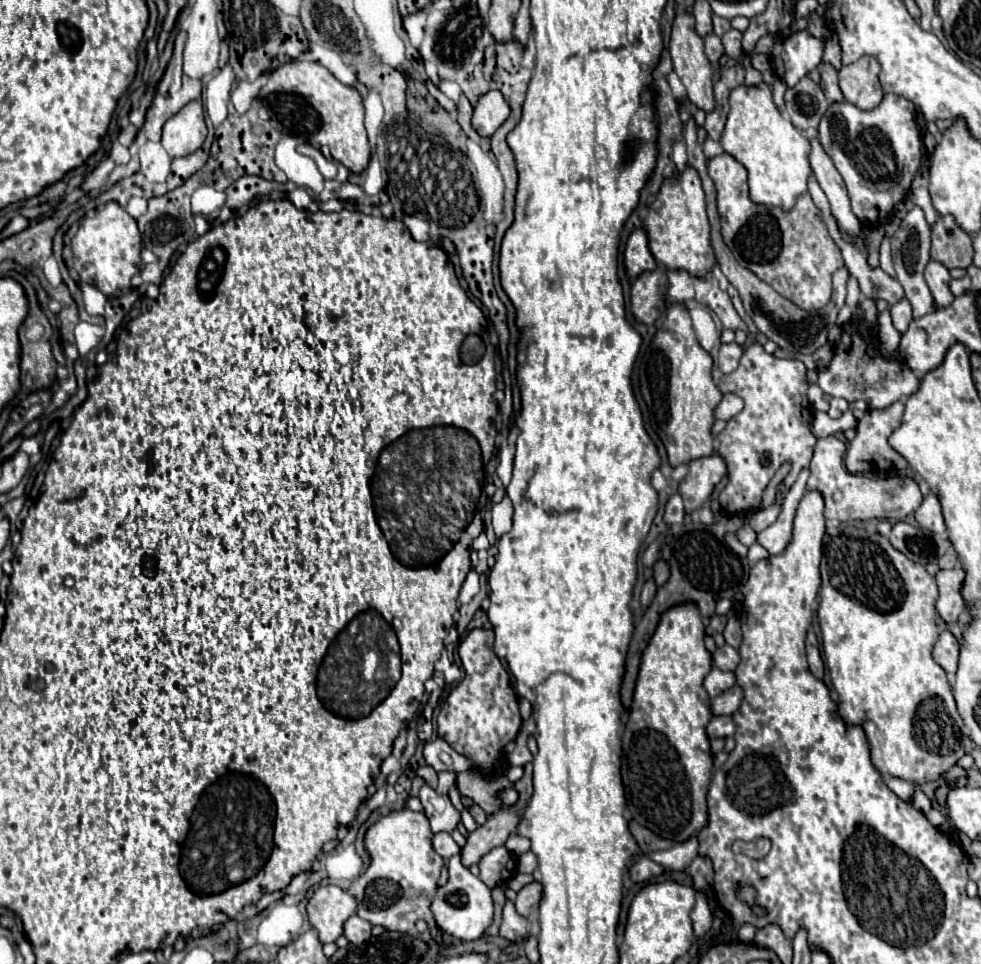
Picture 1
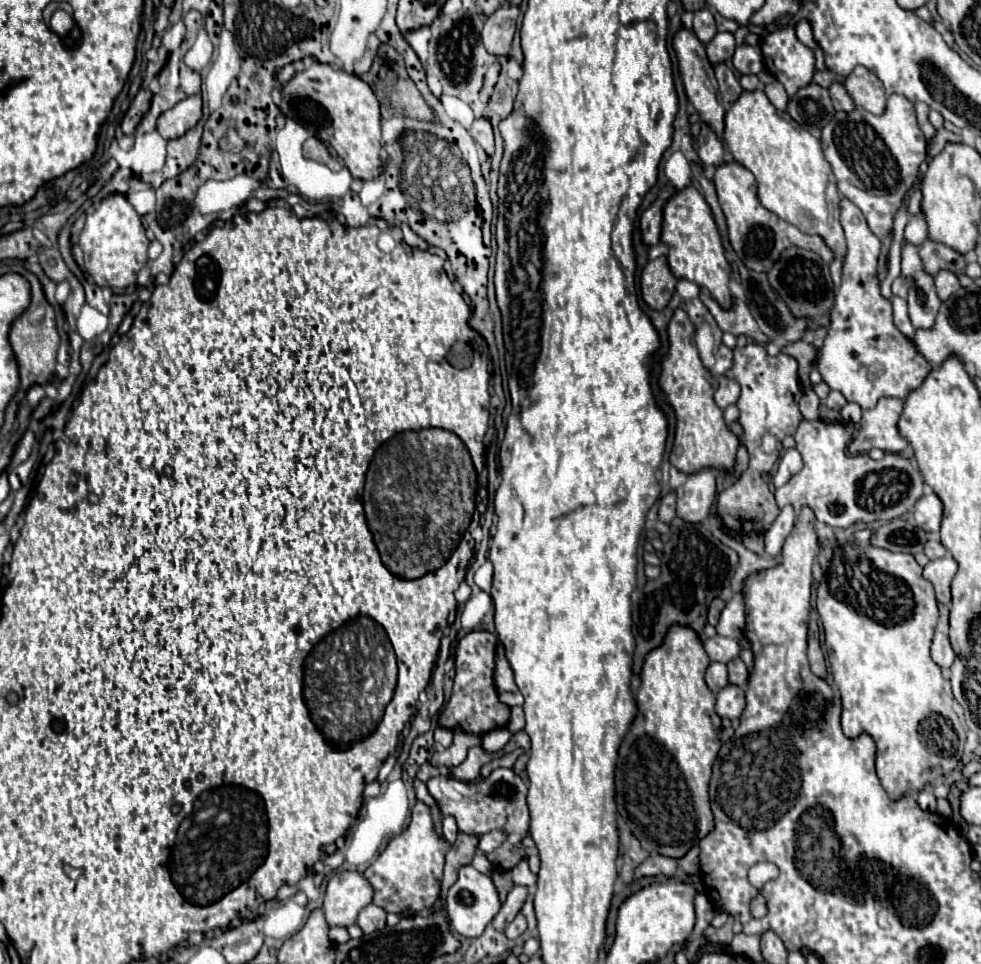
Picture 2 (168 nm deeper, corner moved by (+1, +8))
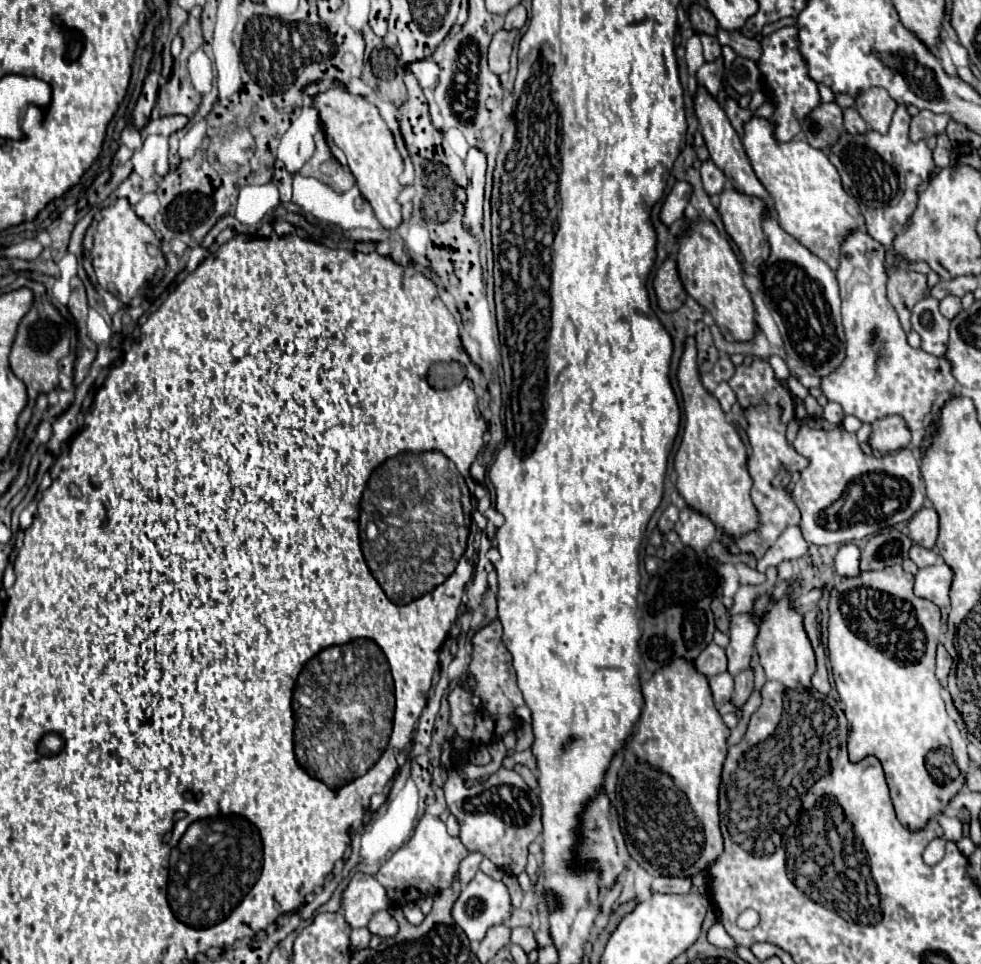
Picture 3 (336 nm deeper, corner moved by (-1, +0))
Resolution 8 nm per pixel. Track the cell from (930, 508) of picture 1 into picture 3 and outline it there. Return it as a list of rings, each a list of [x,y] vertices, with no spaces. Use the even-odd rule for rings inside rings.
[[[920,509],[910,521],[908,521],[908,529],[910,529],[910,539],[916,545],[934,549],[936,547],[936,539],[938,539],[938,513],[936,509]]]

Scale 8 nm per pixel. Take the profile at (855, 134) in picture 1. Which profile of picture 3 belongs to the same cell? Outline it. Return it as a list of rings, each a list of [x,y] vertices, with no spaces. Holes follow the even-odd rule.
[[[898,105],[886,135],[880,135],[876,131],[856,135],[842,133],[840,139],[830,147],[828,155],[830,163],[842,177],[844,191],[860,205],[868,235],[880,241],[886,249],[892,247],[896,235],[906,227],[906,219],[914,213],[918,205],[918,185],[928,179],[932,169],[936,169],[932,151],[926,147],[926,143],[910,141],[910,121],[912,115],[908,113],[906,105]]]

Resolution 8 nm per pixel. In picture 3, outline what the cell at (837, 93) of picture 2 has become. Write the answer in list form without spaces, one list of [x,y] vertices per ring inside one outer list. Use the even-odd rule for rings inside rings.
[[[848,107],[844,109],[844,129],[848,133],[860,133],[860,131],[866,131],[866,123],[862,121],[862,117],[858,115],[856,109]]]

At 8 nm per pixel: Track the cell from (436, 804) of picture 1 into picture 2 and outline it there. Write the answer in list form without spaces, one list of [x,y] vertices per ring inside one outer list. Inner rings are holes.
[[[498,767],[492,771],[492,775],[482,777],[480,781],[464,783],[452,777],[432,777],[428,783],[428,791],[432,797],[438,801],[438,807],[442,809],[444,815],[454,815],[458,821],[458,829],[468,835],[482,835],[494,829],[502,829],[506,833],[504,843],[488,855],[490,863],[496,869],[512,869],[518,861],[526,857],[526,849],[522,845],[522,839],[528,837],[528,807],[526,807],[526,795],[528,787],[526,783],[512,771]],[[514,851],[514,853],[512,853]],[[502,857],[502,861],[500,861]]]

